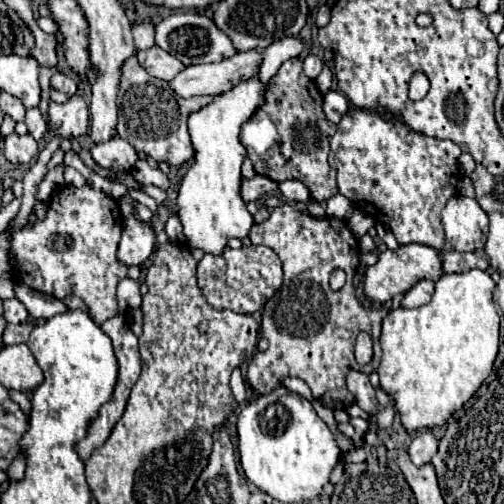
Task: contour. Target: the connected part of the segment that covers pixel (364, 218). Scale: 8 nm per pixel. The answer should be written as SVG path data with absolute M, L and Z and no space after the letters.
M353 211L353 215L347 219L347 223L349 223L349 227L357 239L361 239L375 225L373 217L363 213L363 211Z

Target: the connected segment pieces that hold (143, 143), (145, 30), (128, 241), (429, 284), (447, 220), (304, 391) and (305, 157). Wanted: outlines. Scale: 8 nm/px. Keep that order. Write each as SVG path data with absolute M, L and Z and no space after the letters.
M133 55L123 65L123 77L117 95L117 133L119 137L127 139L135 147L135 151L143 151L155 161L165 161L167 165L183 165L193 157L193 147L187 133L187 117L193 111L209 105L211 99L213 97L183 99L175 95L167 81L147 75L147 71L137 63L137 57Z
M141 23L133 27L133 39L135 39L135 49L149 49L155 45L153 41L153 25Z
M137 215L127 217L123 237L117 249L119 263L125 263L127 267L141 267L149 261L153 249L155 249L155 235L151 225L143 223Z
M419 281L417 285L413 285L401 299L401 307L407 307L407 309L417 309L417 307L423 307L425 303L431 301L431 295L433 295L433 281Z
M453 195L443 213L445 239L457 251L475 251L483 249L487 241L487 213L481 211L479 203L471 197Z
M283 377L281 379L281 385L285 387L285 389L289 389L289 391L295 391L295 393L299 393L299 395L303 395L305 399L309 399L309 401L313 401L313 395L311 395L311 389L301 381L301 379L297 379L297 377Z
M293 57L289 61L285 61L279 69L279 73L271 79L267 95L265 95L265 103L255 111L255 115L241 127L241 143L245 145L249 159L253 161L255 173L265 175L277 183L285 181L285 179L297 179L301 181L309 191L311 197L319 203L327 201L331 195L337 193L337 183L331 181L331 167L327 163L329 157L329 143L331 137L337 131L337 125L331 123L325 113L323 113L323 95L319 93L317 85L313 79L309 79L303 71L301 71L301 63L303 59Z

